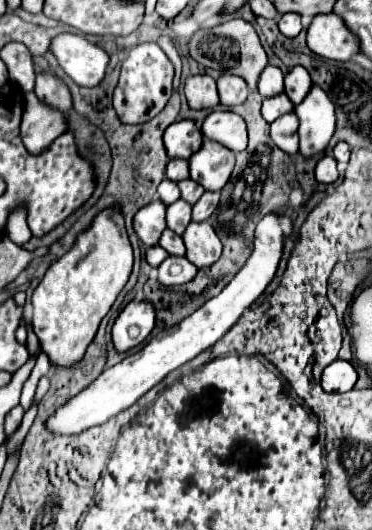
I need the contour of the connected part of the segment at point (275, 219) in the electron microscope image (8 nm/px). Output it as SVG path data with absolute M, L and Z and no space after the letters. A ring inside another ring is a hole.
M271 210L267 212L257 228L255 228L255 238L253 238L253 252L249 254L247 262L243 268L235 274L235 278L217 294L215 298L207 300L199 310L195 310L191 316L181 320L179 324L161 330L155 338L151 338L139 352L127 356L123 362L103 370L89 386L85 386L79 394L63 402L45 422L47 430L53 434L61 436L73 436L81 434L93 426L105 424L109 418L117 416L119 412L127 410L133 406L145 392L149 392L155 384L159 384L169 372L177 370L185 362L193 360L207 348L211 348L217 340L221 340L243 316L245 310L249 310L251 305L271 284L275 278L275 272L279 268L281 256L283 256L283 212Z

